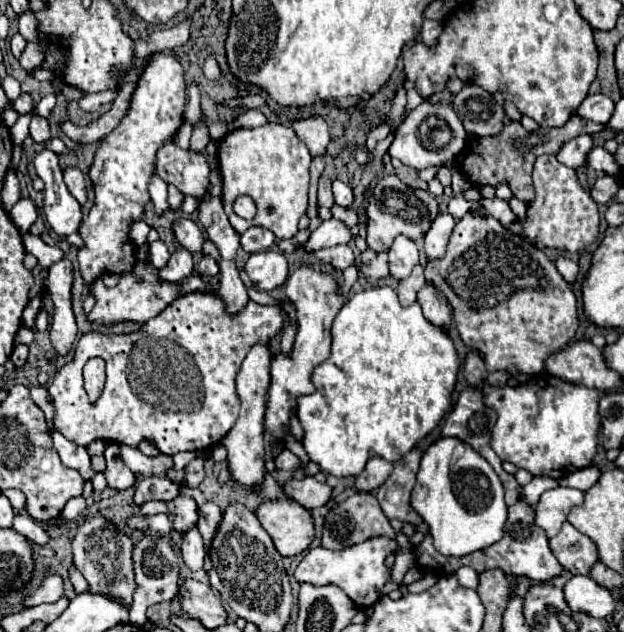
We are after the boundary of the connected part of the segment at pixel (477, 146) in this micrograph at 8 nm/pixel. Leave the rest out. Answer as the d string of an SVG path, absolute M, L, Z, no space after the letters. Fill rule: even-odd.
M576 114L560 128L540 128L538 132L528 132L528 130L522 128L520 122L510 122L508 126L504 126L500 136L470 138L466 148L456 156L456 166L466 172L464 164L468 162L468 180L478 188L484 186L484 184L490 184L490 186L496 188L498 184L506 182L518 200L532 202L532 198L534 198L534 186L532 186L534 160L540 154L558 154L558 150L562 148L564 142L576 138L582 132L596 134L600 130L602 130L602 124L586 122Z

